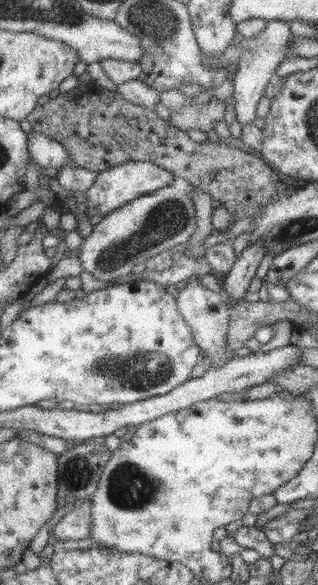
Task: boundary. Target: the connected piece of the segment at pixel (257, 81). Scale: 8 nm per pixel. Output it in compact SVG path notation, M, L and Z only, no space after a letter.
M268 20L264 32L248 40L247 50L237 62L236 72L233 78L233 97L235 102L236 121L240 127L252 125L255 110L262 98L262 92L275 77L274 72L278 63L284 60L285 44L292 38L289 31L288 20Z

